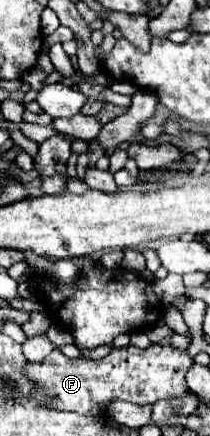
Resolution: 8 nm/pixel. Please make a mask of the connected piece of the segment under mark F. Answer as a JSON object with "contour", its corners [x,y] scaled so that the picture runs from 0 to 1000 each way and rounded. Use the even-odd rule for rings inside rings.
{"contour":[[[729,787],[700,800],[652,800],[633,791],[538,800],[481,828],[405,819],[319,823],[290,805],[252,805],[205,833],[138,833],[129,856],[138,869],[157,869],[243,906],[243,933],[462,956],[471,929],[519,929],[538,915],[624,920],[652,929],[729,929],[757,915],[871,906],[881,897],[900,897],[900,888],[881,888],[881,851],[910,837],[919,823],[871,800]]]}

